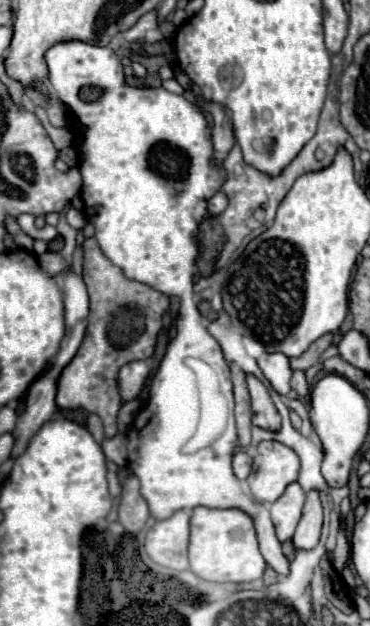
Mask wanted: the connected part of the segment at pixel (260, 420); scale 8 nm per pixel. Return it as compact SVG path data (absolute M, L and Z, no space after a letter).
M246 375L246 383L252 399L252 425L276 431L280 427L280 415L268 395L268 389L254 375Z

